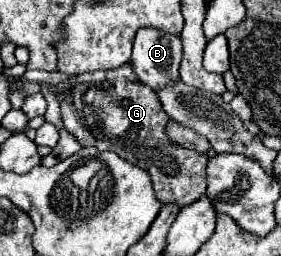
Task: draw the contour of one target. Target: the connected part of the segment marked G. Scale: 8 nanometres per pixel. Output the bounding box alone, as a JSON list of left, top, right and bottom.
[54,65,208,207]

